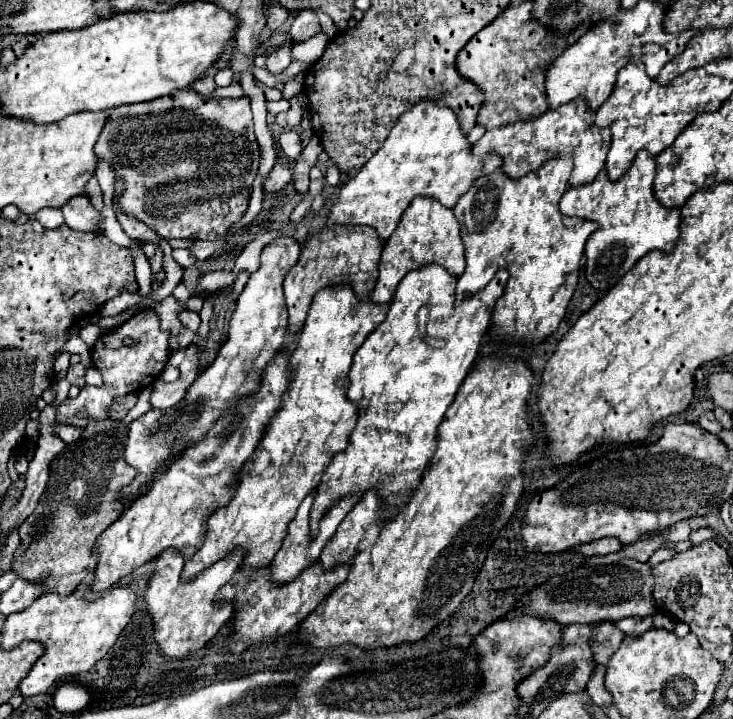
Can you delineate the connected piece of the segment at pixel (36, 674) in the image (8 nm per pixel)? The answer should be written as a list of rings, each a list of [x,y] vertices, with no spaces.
[[[113,586],[93,600],[85,598],[81,590],[73,590],[65,598],[57,592],[41,594],[29,608],[9,614],[3,626],[1,644],[3,648],[13,648],[23,640],[39,640],[45,644],[43,656],[35,662],[31,672],[21,680],[19,692],[35,696],[47,692],[63,676],[75,676],[91,670],[117,642],[121,630],[135,614],[137,594],[129,586]]]

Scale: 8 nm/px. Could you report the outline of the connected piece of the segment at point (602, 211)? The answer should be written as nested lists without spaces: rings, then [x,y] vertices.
[[[639,150],[631,168],[619,180],[613,182],[603,168],[591,184],[571,186],[559,202],[559,208],[565,216],[579,216],[599,224],[585,244],[585,274],[587,280],[599,290],[617,284],[623,274],[631,270],[635,262],[649,250],[671,252],[679,240],[681,208],[667,208],[655,198],[655,166],[655,156],[651,156],[647,150]]]

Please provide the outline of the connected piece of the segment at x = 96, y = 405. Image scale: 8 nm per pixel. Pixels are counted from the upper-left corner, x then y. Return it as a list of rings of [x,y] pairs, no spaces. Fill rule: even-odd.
[[[151,310],[135,314],[127,324],[119,326],[117,330],[111,330],[107,334],[101,334],[99,340],[93,346],[91,358],[97,370],[103,376],[101,386],[85,386],[81,388],[81,394],[77,398],[67,398],[63,400],[59,408],[59,424],[67,424],[69,418],[75,418],[81,410],[87,412],[87,420],[105,420],[109,418],[109,408],[111,402],[119,396],[125,396],[129,392],[141,390],[141,386],[149,386],[165,368],[167,358],[169,358],[169,344],[167,344],[167,332],[143,332],[147,330],[147,322],[151,322]],[[137,324],[137,326],[135,326]],[[123,338],[135,338],[137,346],[127,348],[123,344]]]

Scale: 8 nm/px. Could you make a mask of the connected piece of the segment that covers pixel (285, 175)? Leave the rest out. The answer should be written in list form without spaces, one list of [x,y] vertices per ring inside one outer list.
[[[277,160],[269,176],[263,182],[263,188],[265,188],[265,192],[275,192],[275,190],[283,190],[289,182],[291,182],[289,163],[285,160]]]

